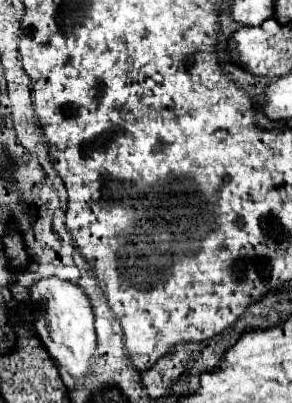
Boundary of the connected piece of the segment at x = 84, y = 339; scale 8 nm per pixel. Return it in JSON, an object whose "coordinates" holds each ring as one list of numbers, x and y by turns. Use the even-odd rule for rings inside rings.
{"coordinates":[[46,277,34,281,28,293,30,303,38,303,38,307,42,307,42,311,34,315,34,329,42,343,46,345,50,357,56,359,56,363,62,365,74,379,90,375,90,365,96,351,96,333,94,333,94,313,82,289,70,281]]}

